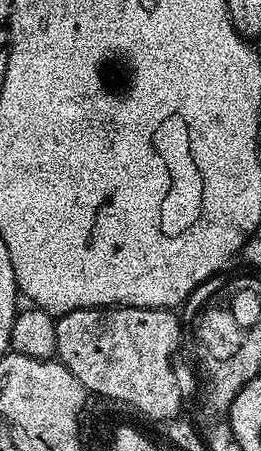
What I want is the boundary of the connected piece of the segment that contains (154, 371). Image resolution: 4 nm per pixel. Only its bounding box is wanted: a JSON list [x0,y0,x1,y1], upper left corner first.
[54,307,183,420]

